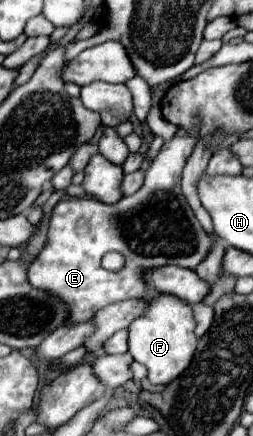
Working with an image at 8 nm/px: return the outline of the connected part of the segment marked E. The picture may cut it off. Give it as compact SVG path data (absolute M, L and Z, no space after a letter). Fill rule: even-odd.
M197 130L165 142L157 158L145 172L143 186L133 194L121 198L117 204L105 204L97 198L61 198L53 206L47 246L37 260L27 268L27 280L33 288L43 290L65 302L69 316L65 324L87 322L97 310L131 298L143 298L147 284L145 276L159 266L175 264L195 270L207 256L211 240L197 224L181 192L181 170L197 144ZM117 250L125 256L125 268L109 272L101 266L103 254Z

